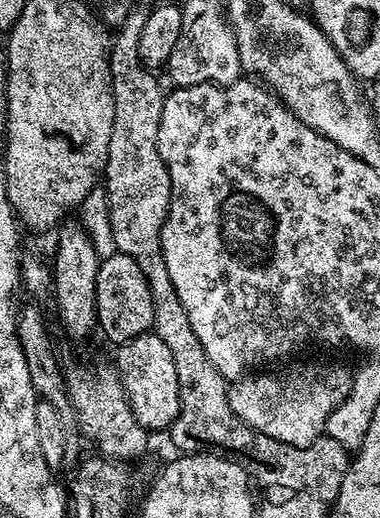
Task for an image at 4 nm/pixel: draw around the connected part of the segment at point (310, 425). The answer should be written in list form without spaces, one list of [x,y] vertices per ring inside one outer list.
[[[309,367],[306,371],[293,371],[286,379],[280,379],[277,375],[261,375],[265,373],[253,373],[248,377],[242,377],[228,388],[229,404],[235,413],[251,429],[263,433],[267,437],[275,437],[275,441],[283,441],[287,445],[306,447],[316,439],[322,438],[327,417],[349,396],[353,387],[354,376],[349,375],[345,367]]]

